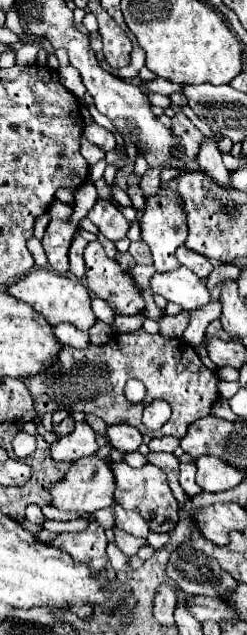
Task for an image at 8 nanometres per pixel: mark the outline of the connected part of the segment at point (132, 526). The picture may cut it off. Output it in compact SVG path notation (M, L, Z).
M113 505L111 507L117 515L117 521L115 521L115 527L135 535L135 537L147 537L149 535L149 527L145 523L145 519L137 513L137 511L127 511L127 509L119 509L119 505Z

